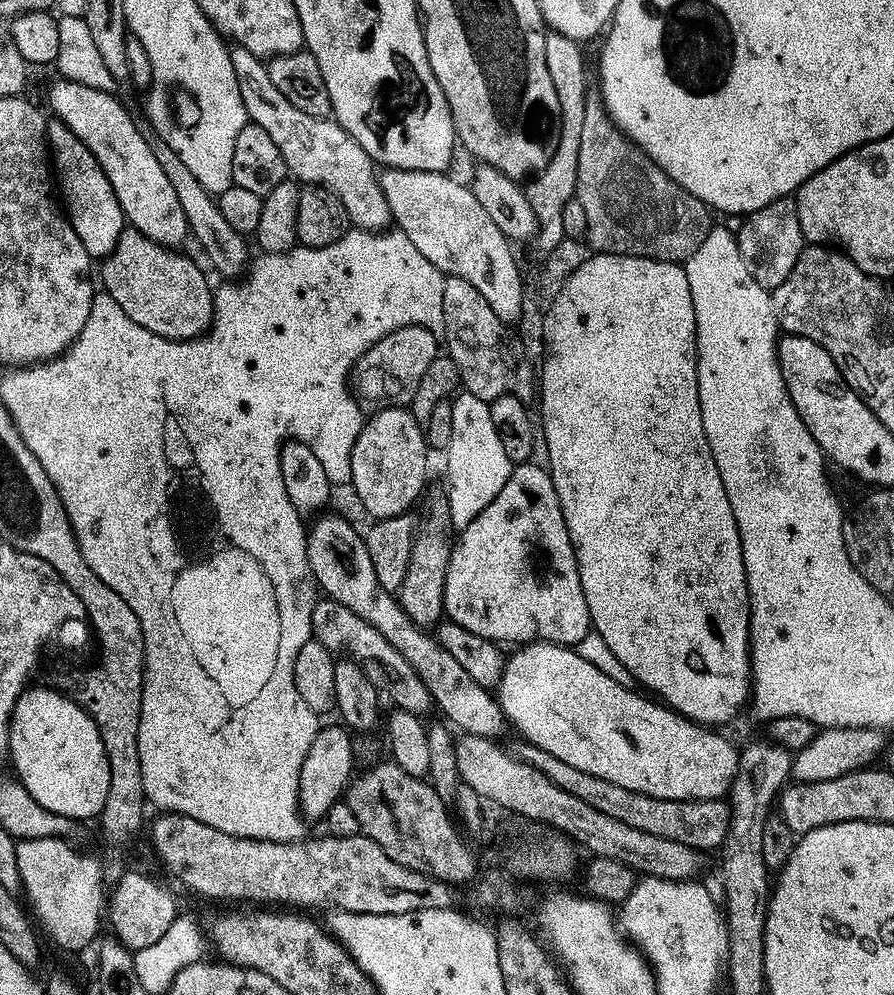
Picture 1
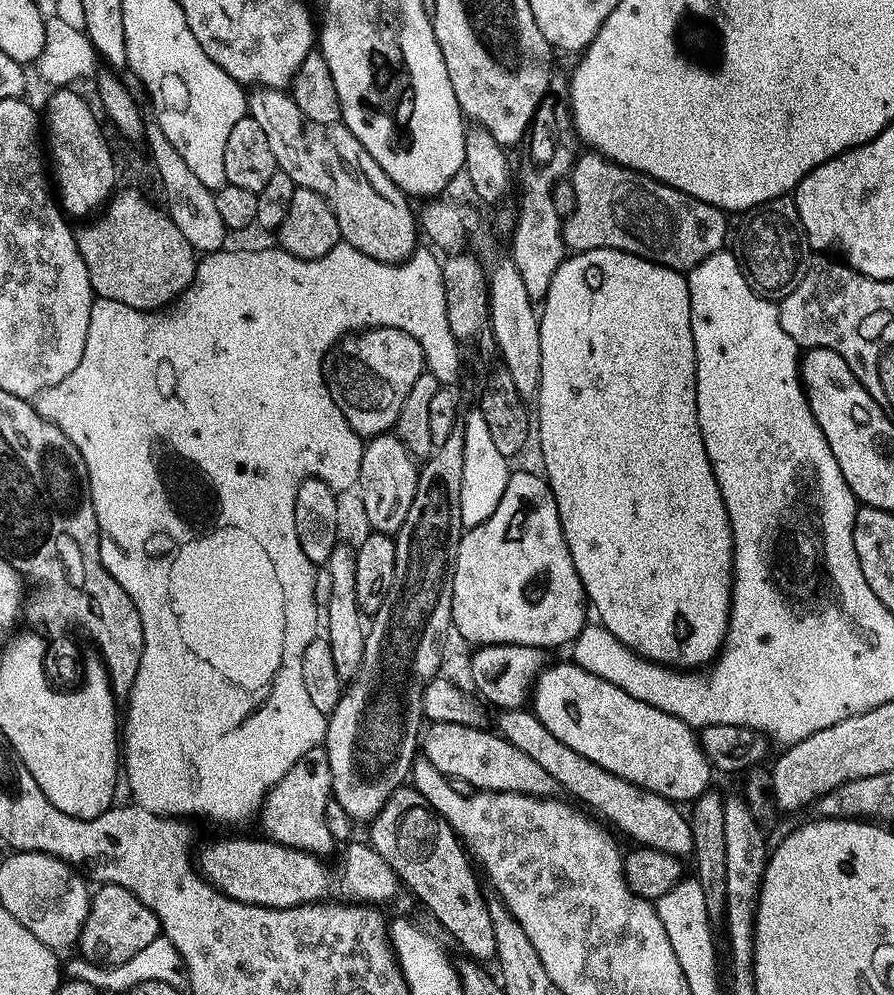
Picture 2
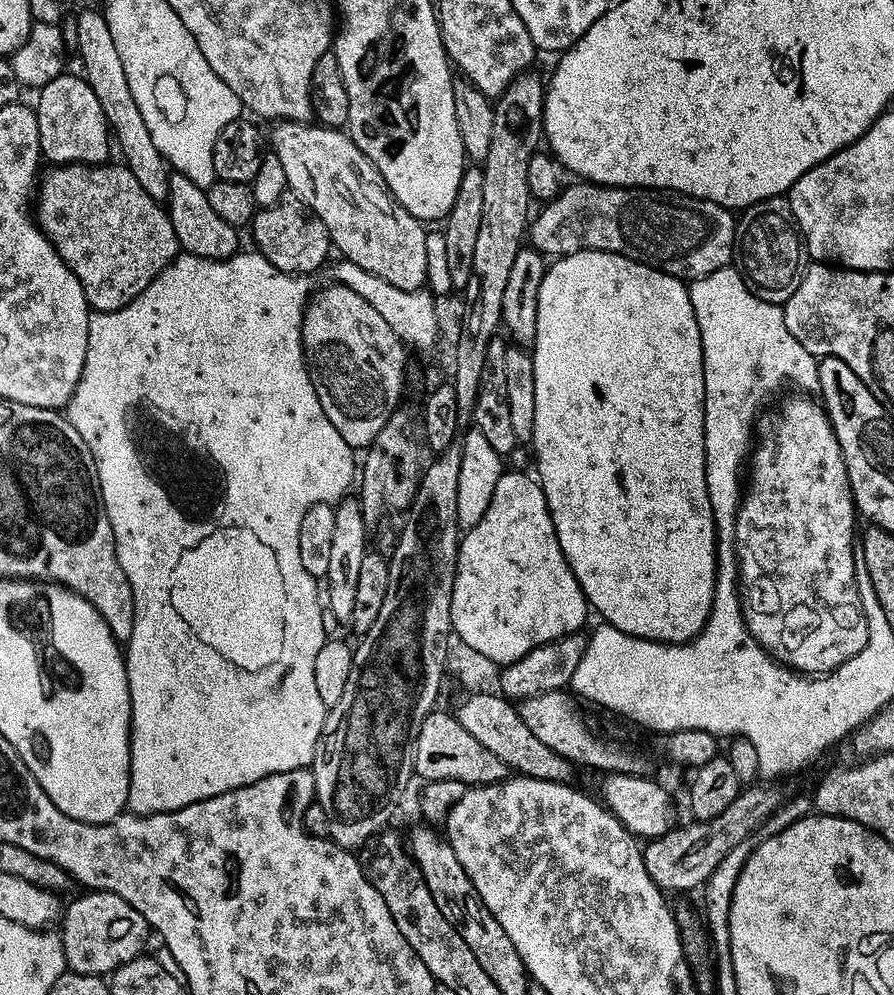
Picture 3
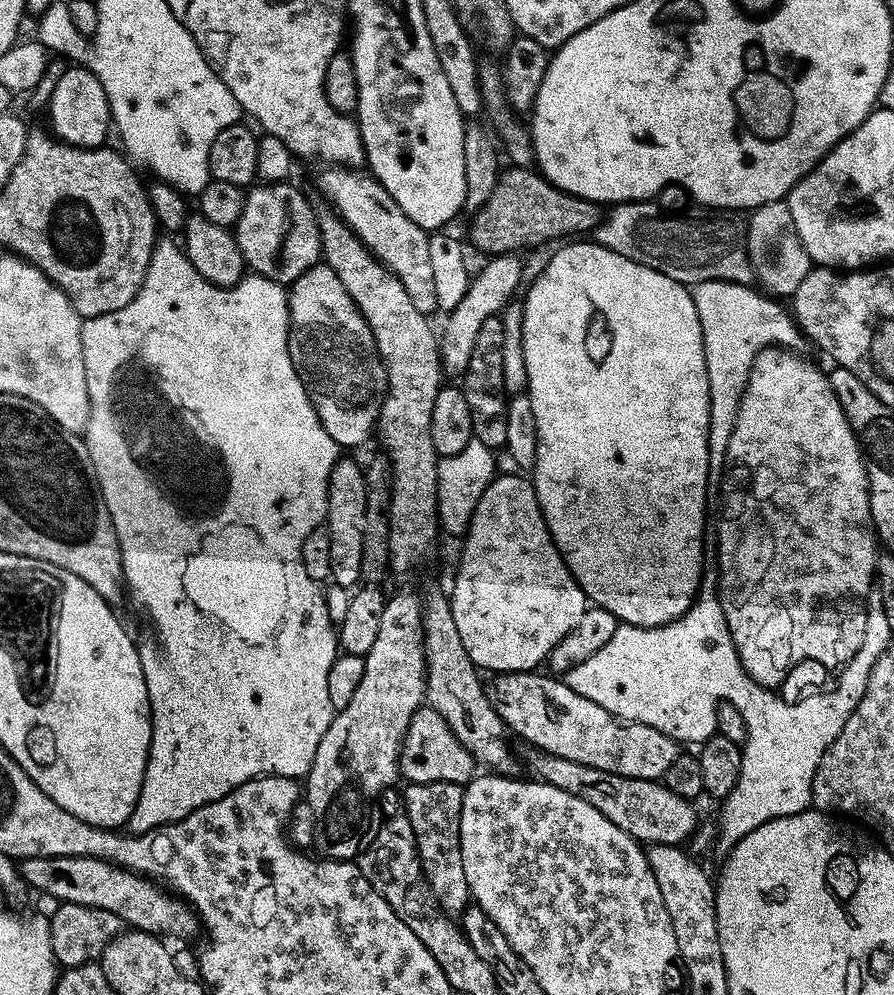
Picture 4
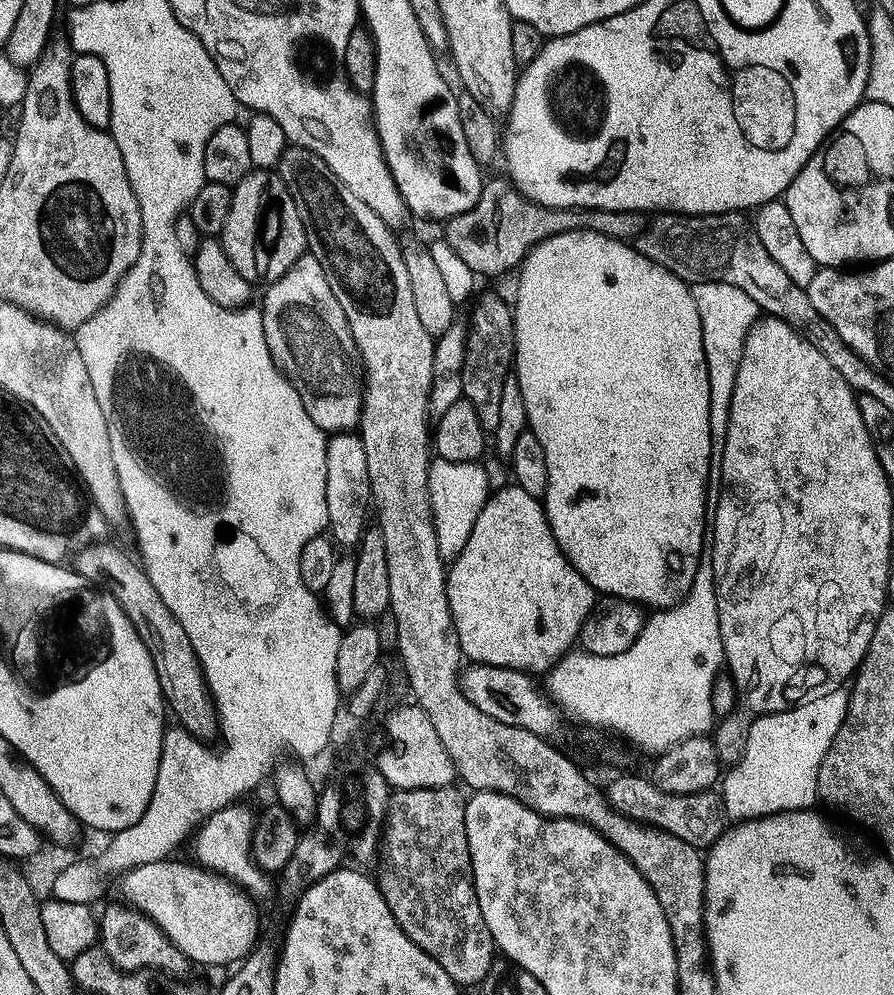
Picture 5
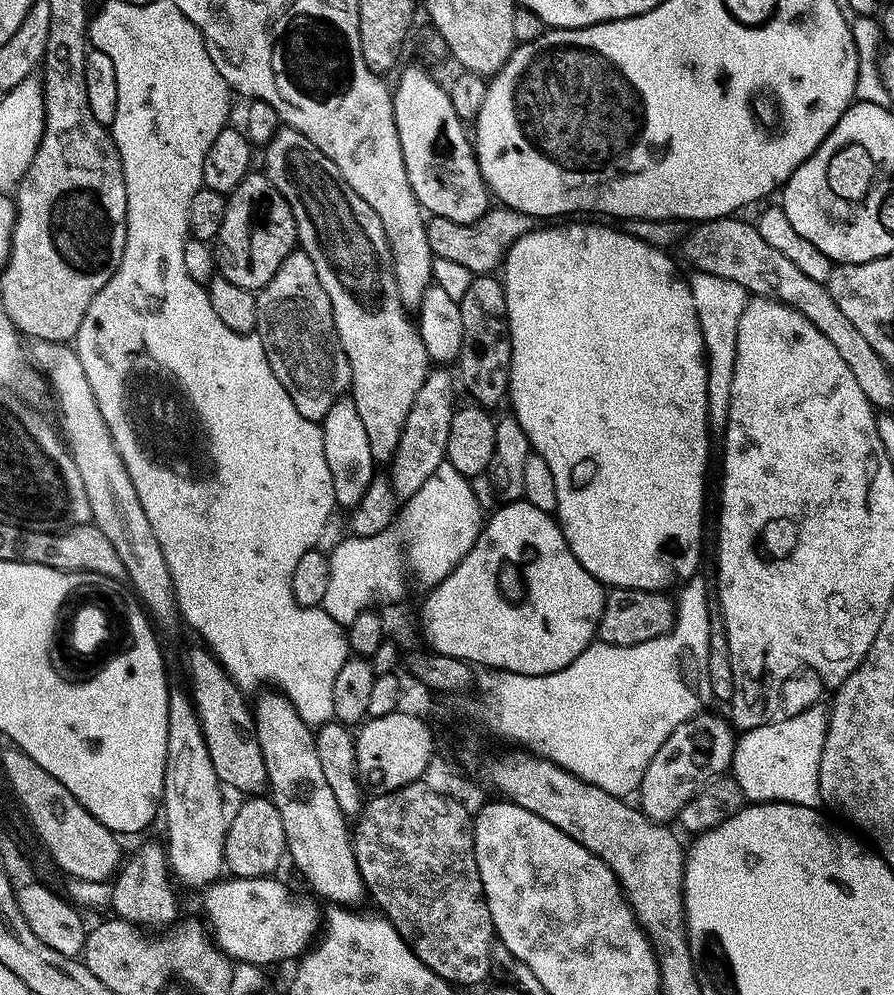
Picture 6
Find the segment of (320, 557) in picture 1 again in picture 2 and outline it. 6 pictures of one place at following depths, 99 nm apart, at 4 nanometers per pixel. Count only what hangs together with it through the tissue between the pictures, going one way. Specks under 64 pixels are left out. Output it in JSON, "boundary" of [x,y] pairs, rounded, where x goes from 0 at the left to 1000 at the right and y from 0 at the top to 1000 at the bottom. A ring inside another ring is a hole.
{"boundary":[[[589,711],[570,712],[558,717],[559,732],[558,739],[565,744],[569,744],[584,758],[593,758],[615,782],[628,792],[636,796],[636,801],[643,802],[650,809],[659,808],[663,812],[663,817],[672,816],[677,820],[674,823],[690,837],[699,836],[705,843],[711,844],[713,849],[732,854],[748,856],[757,862],[765,862],[765,859],[773,859],[777,853],[774,840],[773,825],[768,819],[760,816],[757,809],[743,800],[734,796],[725,796],[721,792],[715,792],[714,789],[698,784],[694,780],[682,778],[673,770],[660,766],[651,758],[638,754],[631,746],[624,746],[611,730],[600,720],[598,715]],[[640,799],[640,800],[639,800]],[[649,804],[650,805],[649,805]],[[653,807],[653,808],[652,808]],[[667,815],[667,816],[666,816]],[[680,824],[681,825],[680,825]],[[685,828],[686,829],[685,829]],[[689,832],[690,833],[689,833]],[[694,835],[694,836],[692,836]]]}

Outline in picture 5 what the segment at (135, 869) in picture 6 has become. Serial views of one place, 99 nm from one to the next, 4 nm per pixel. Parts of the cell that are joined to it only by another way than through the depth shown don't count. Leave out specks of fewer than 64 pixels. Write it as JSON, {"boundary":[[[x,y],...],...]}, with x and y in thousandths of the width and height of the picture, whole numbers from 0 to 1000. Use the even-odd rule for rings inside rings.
{"boundary":[[[131,908],[123,910],[116,918],[113,916],[110,921],[110,945],[123,967],[139,977],[164,974],[173,975],[176,978],[189,977],[192,983],[205,982],[205,977],[213,973],[213,966],[201,957],[199,951],[168,922],[142,908]]]}

